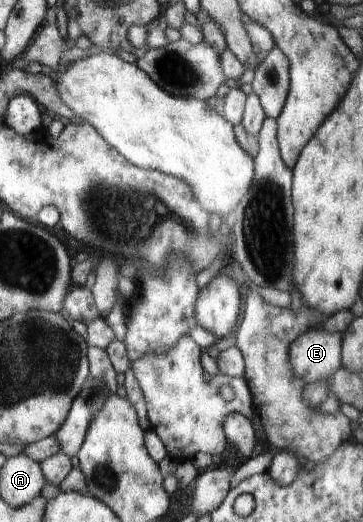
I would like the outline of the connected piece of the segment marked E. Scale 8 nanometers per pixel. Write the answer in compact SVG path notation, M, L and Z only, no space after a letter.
M309 329L291 345L290 361L304 387L330 378L342 367L342 336Z

